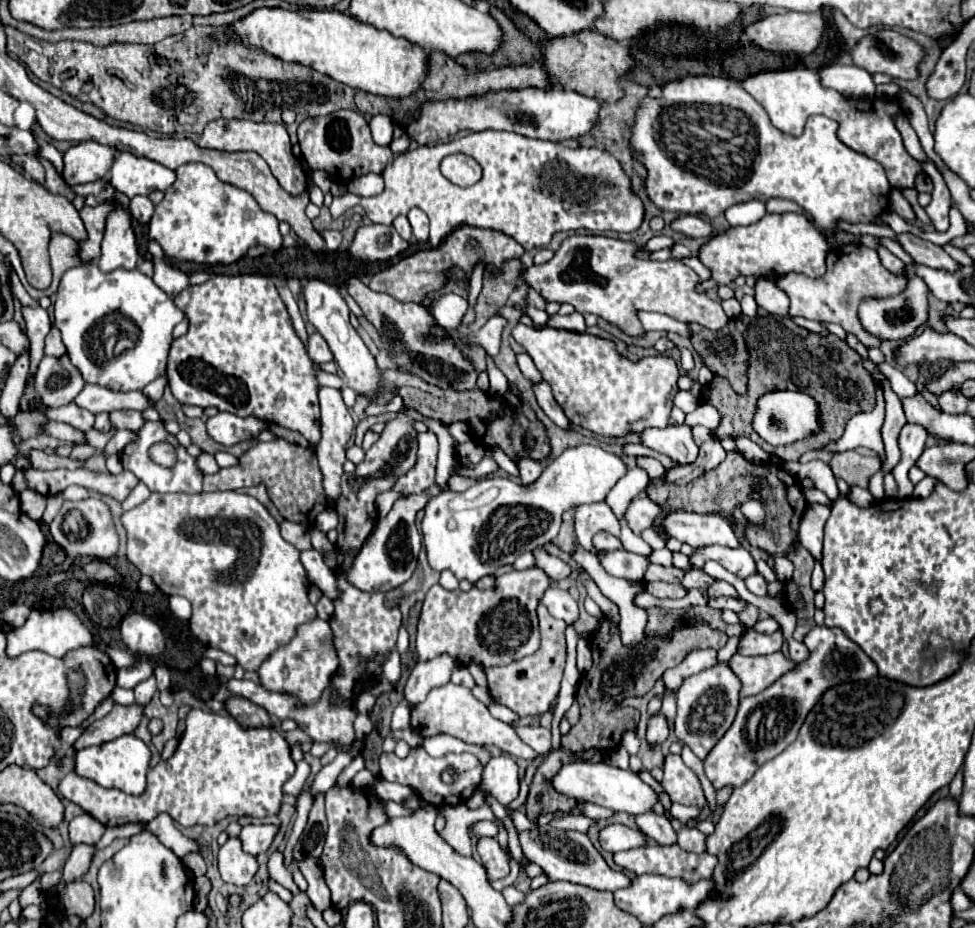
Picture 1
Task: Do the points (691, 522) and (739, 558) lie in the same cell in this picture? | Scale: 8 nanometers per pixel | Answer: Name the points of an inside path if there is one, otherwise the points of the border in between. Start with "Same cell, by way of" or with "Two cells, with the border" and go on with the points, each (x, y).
Two cells, with the border (695, 549), (700, 546), (714, 544), (721, 544), (722, 546), (727, 546), (728, 548), (741, 547)

